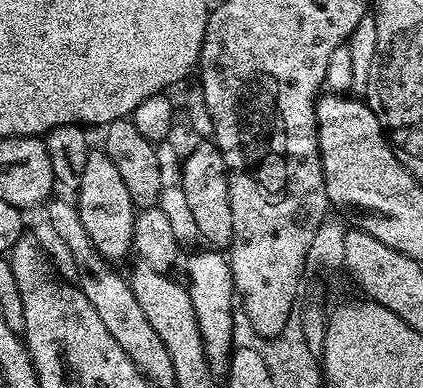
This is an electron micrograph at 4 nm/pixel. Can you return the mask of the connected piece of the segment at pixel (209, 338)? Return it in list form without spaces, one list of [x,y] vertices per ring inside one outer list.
[[[202,249],[185,256],[186,275],[190,278],[188,290],[195,313],[196,325],[200,331],[206,362],[211,368],[222,369],[230,362],[234,343],[234,307],[236,311],[236,292],[234,278],[230,272],[230,260],[221,250]]]

